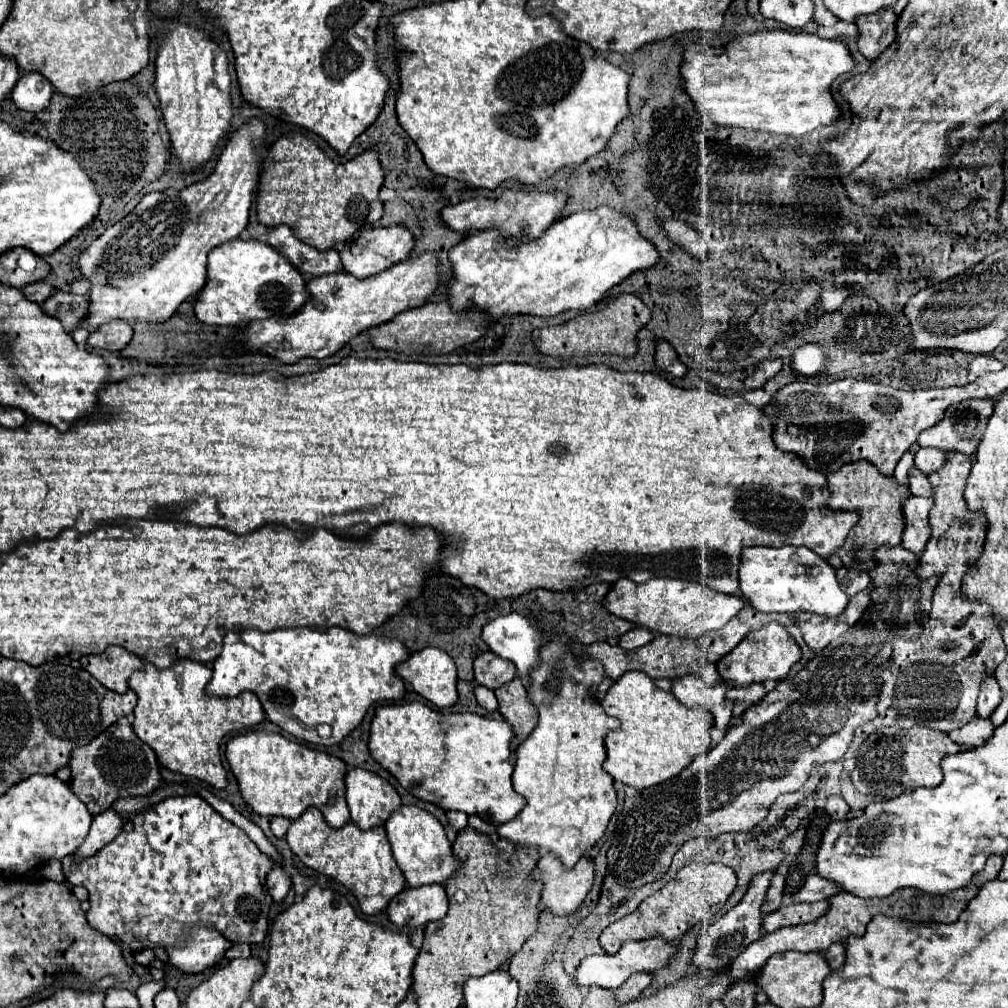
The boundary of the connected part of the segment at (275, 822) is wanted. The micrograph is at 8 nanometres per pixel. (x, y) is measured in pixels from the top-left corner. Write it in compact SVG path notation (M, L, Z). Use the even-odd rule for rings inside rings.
M273 817L271 819L271 831L273 831L275 837L285 837L289 825L291 825L291 821L285 819L285 817Z

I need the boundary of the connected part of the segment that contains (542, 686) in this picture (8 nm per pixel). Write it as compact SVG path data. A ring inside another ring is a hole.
M549 611L523 615L545 633L541 663L531 671L531 685L527 689L529 701L537 707L539 721L515 753L513 789L525 797L527 805L515 819L499 825L497 831L515 845L531 845L541 853L553 851L565 867L573 867L603 837L615 811L613 777L603 769L603 761L607 755L605 735L621 723L609 717L593 695L603 681L601 661L579 659L571 651L573 639L563 631L559 633L561 615Z

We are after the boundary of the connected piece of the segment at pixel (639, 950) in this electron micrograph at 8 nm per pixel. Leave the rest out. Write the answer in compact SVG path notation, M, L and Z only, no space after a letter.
M655 937L655 939L645 939L645 941L629 941L617 951L615 955L589 955L581 961L577 967L577 973L573 977L573 983L579 987L589 987L589 985L601 985L605 989L617 989L623 985L631 973L637 971L657 971L661 967L669 965L669 959L677 953L677 945L667 941L665 937Z

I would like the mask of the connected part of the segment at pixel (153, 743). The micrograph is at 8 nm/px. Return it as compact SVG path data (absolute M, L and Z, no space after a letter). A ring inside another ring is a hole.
M181 659L177 665L161 671L145 663L145 667L135 671L129 679L129 687L139 697L133 731L155 751L163 767L187 777L197 777L215 789L223 789L227 785L227 773L219 755L221 739L231 731L259 725L265 719L265 711L255 693L241 693L231 699L205 695L209 679L211 669L189 659Z

